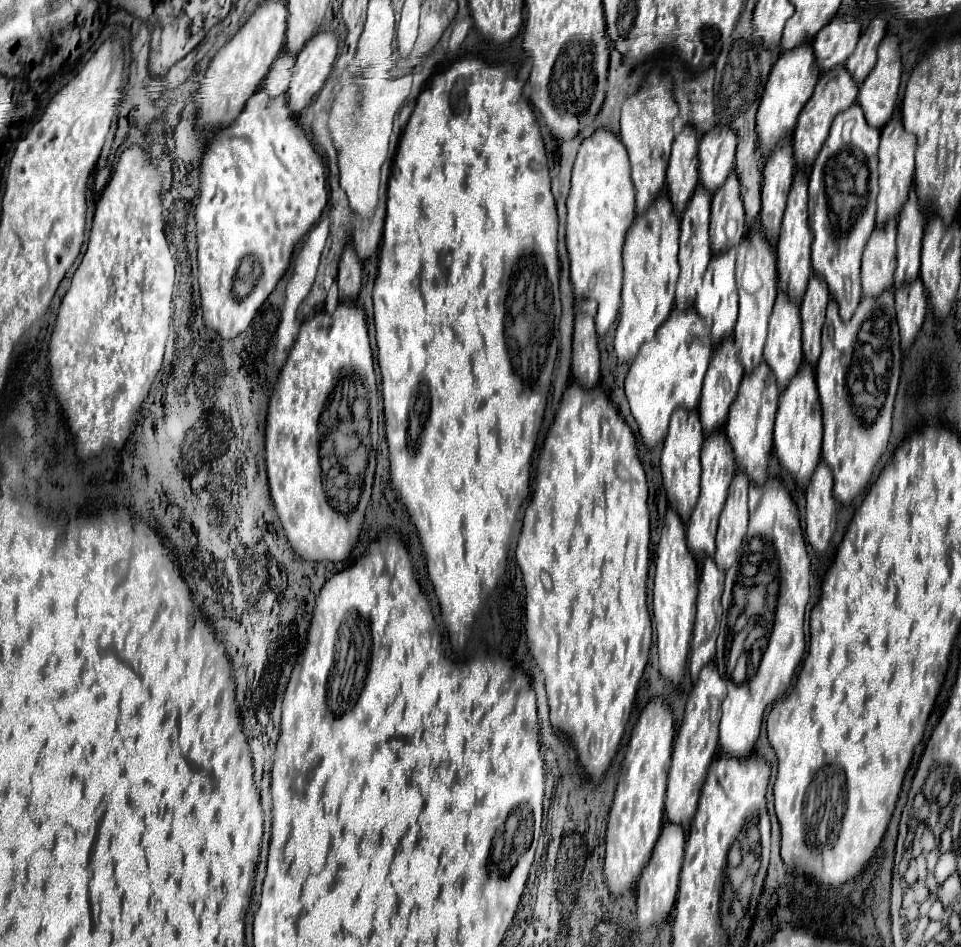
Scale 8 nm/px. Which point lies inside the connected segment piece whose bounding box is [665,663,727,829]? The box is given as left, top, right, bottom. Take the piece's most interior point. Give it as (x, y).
(695, 746)

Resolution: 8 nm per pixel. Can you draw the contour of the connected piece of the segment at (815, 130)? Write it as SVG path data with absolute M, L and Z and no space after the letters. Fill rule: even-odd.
M837 67L837 69L831 69L829 73L821 75L821 81L817 81L817 89L813 91L813 97L807 101L805 109L801 111L801 117L797 119L797 127L793 131L793 149L795 149L795 161L799 167L805 167L807 171L811 169L811 165L829 133L833 117L837 113L845 111L851 103L855 103L857 91L859 91L859 87L845 67Z

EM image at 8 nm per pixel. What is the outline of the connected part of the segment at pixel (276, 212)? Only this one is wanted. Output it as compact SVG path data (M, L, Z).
M259 89L245 103L245 109L229 127L219 129L209 141L199 165L199 193L195 207L199 289L205 325L223 339L241 335L257 309L267 301L289 269L295 245L317 225L327 205L325 167L315 153L301 125L287 113L287 103L275 103Z

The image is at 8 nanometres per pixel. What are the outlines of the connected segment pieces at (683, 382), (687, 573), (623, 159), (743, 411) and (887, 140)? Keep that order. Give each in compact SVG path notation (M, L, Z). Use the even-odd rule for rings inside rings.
M673 309L669 319L657 329L653 341L645 343L633 359L625 377L625 395L631 407L631 415L639 425L641 439L647 447L655 447L665 439L671 413L675 407L695 409L699 403L701 383L709 365L713 347L709 343L689 343L689 329L699 319L697 311Z
M669 507L665 513L661 539L655 553L655 585L653 585L653 625L657 631L657 653L659 653L659 673L677 685L683 677L685 661L689 655L689 643L695 621L695 601L697 601L697 561L685 541L685 525L675 511Z
M597 129L577 151L567 197L567 251L571 261L571 281L575 299L593 297L599 303L595 325L605 335L613 325L621 305L621 245L635 217L635 193L629 181L629 159L615 133ZM581 239L591 239L581 243Z
M761 361L757 369L753 369L751 373L743 377L741 389L737 391L737 401L733 401L729 409L725 433L729 437L729 443L733 445L737 467L747 473L751 483L763 485L767 481L767 459L773 447L773 421L775 421L775 411L777 411L777 399L779 399L777 381L769 365Z
M895 113L885 127L881 127L881 145L879 145L879 195L877 195L877 223L883 225L887 219L897 219L905 199L907 189L913 183L913 155L915 155L917 139L915 135L905 133L899 113Z

